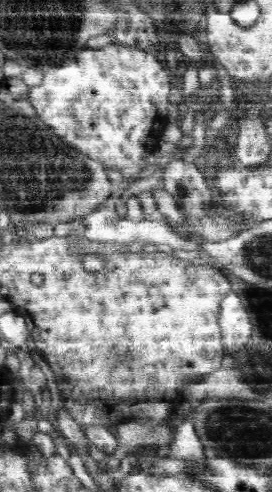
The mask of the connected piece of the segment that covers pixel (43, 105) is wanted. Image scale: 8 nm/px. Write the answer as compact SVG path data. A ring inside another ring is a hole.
M114 43L101 50L85 48L76 59L47 69L41 84L30 88L29 102L37 117L67 145L99 160L105 168L119 171L125 180L129 180L147 168L149 164L144 157L153 153L162 140L163 129L169 123L167 110L171 85L171 73L152 54Z

